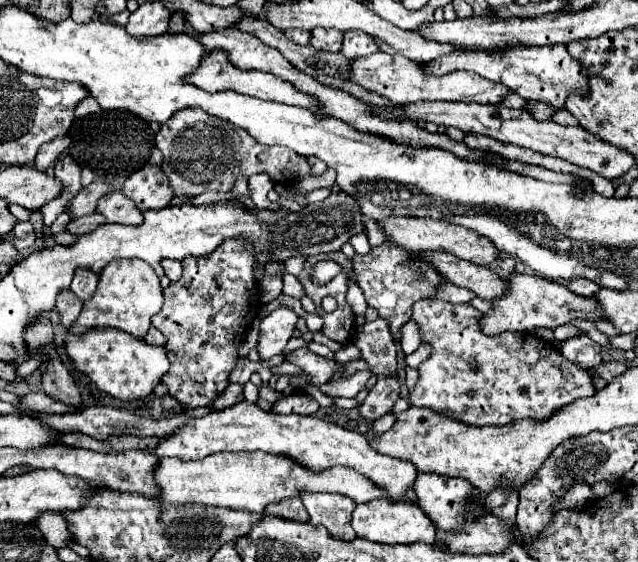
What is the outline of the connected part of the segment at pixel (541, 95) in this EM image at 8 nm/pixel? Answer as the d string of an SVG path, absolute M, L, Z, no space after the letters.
M554 44L554 46L512 46L506 48L504 54L494 56L488 54L488 50L474 50L474 52L452 52L448 56L442 56L430 64L424 66L428 74L448 74L454 70L468 70L476 72L492 82L502 82L508 88L512 88L516 94L520 94L526 100L546 102L548 106L554 106L554 110L566 108L566 98L570 94L586 96L590 92L586 68L570 58L566 46Z

